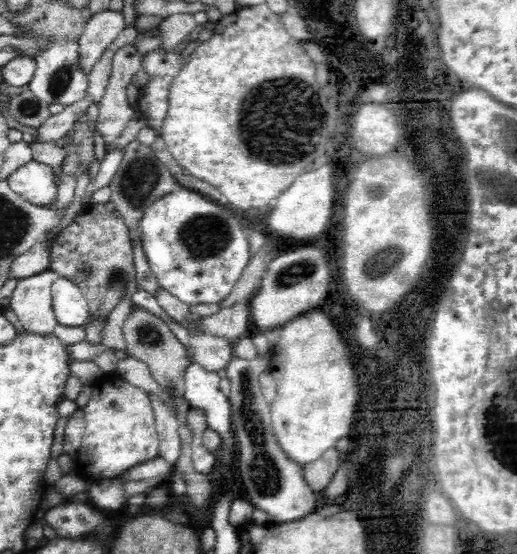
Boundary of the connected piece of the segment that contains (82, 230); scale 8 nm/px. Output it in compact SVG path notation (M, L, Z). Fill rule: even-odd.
M108 201L82 206L49 247L49 270L75 283L87 298L86 325L105 321L125 293L132 295L137 291L134 250L129 237L125 220Z

